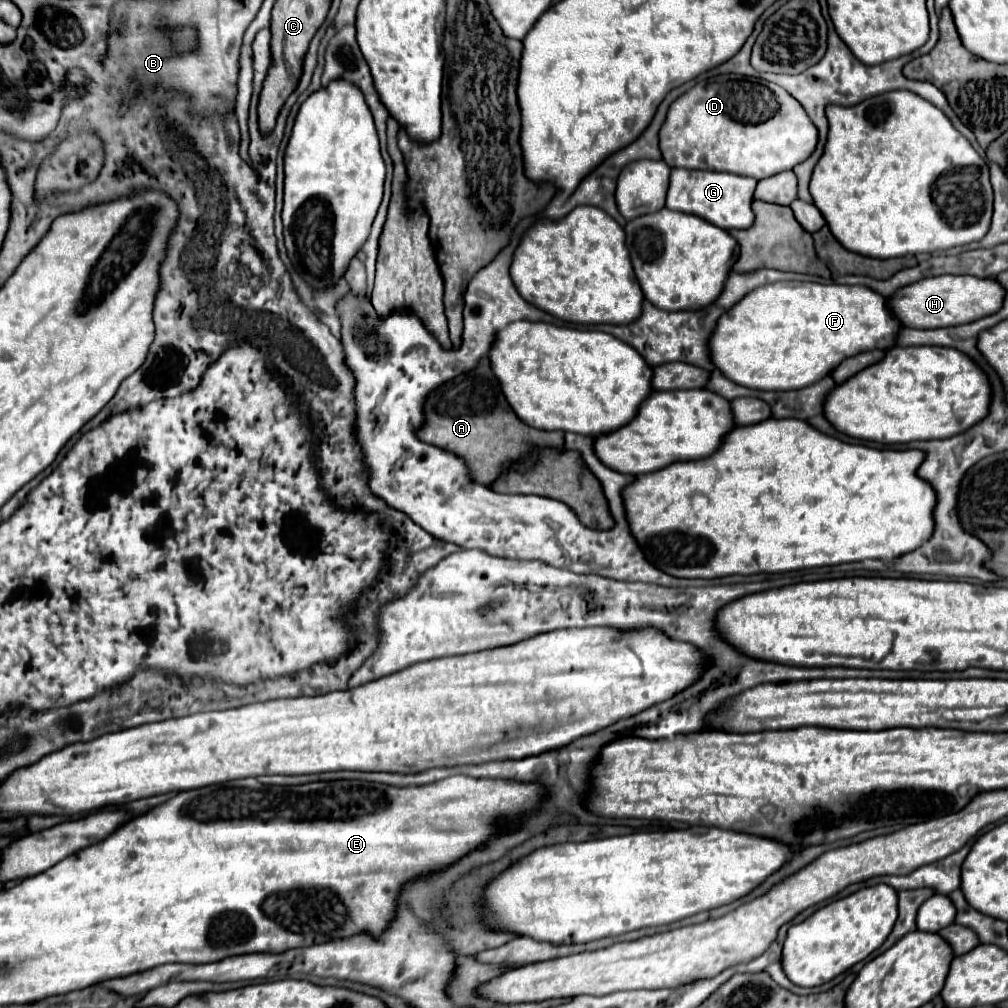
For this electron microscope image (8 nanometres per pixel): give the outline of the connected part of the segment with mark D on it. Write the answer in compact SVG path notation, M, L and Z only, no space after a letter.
M726 74L698 82L692 90L672 102L666 122L660 128L662 160L670 168L718 170L738 176L750 176L756 180L792 170L794 166L810 158L816 144L818 128L792 94L788 94L778 84L766 82L762 78L746 78L738 74Z

